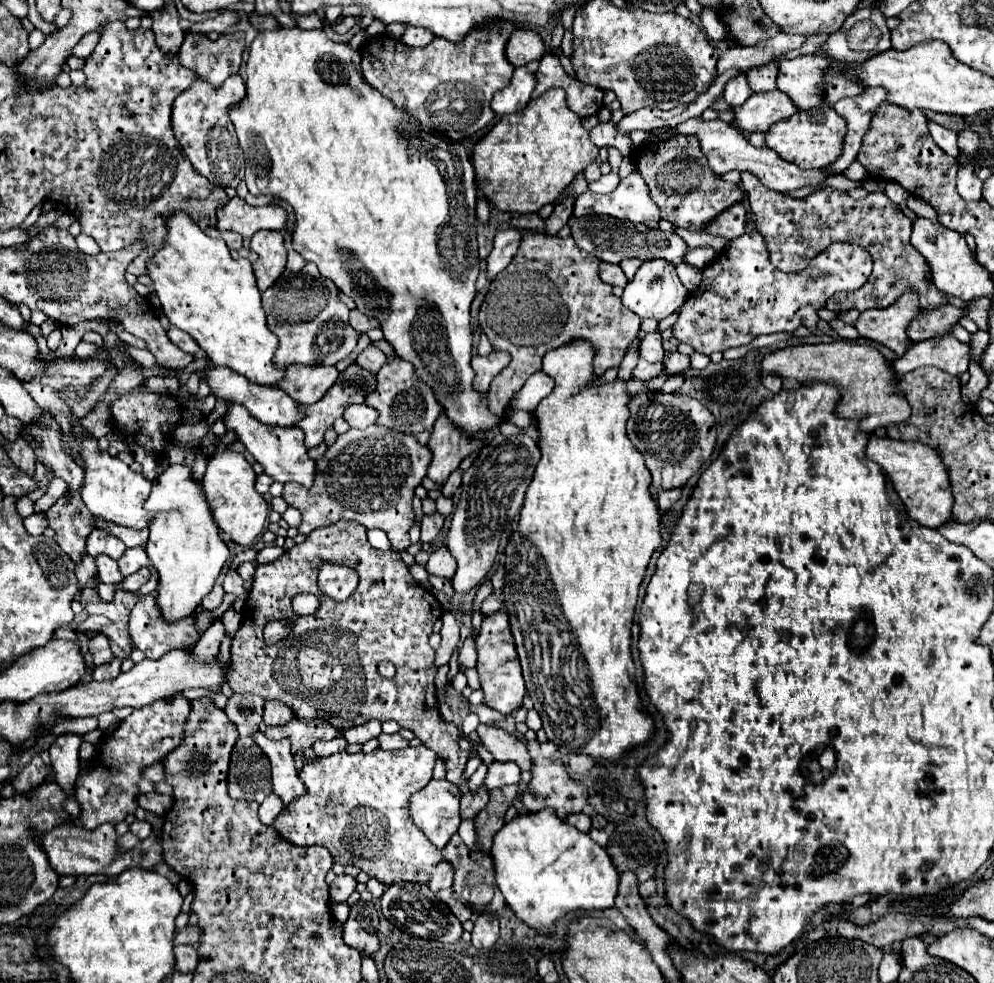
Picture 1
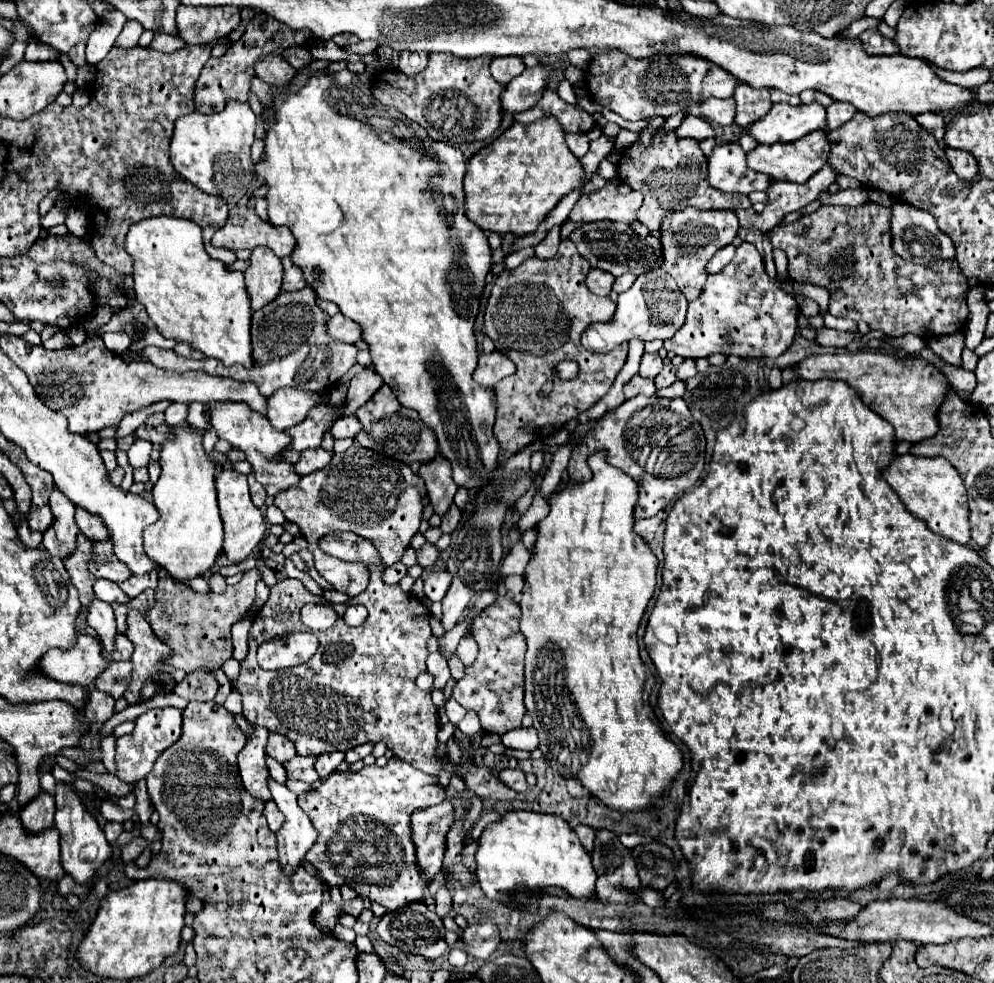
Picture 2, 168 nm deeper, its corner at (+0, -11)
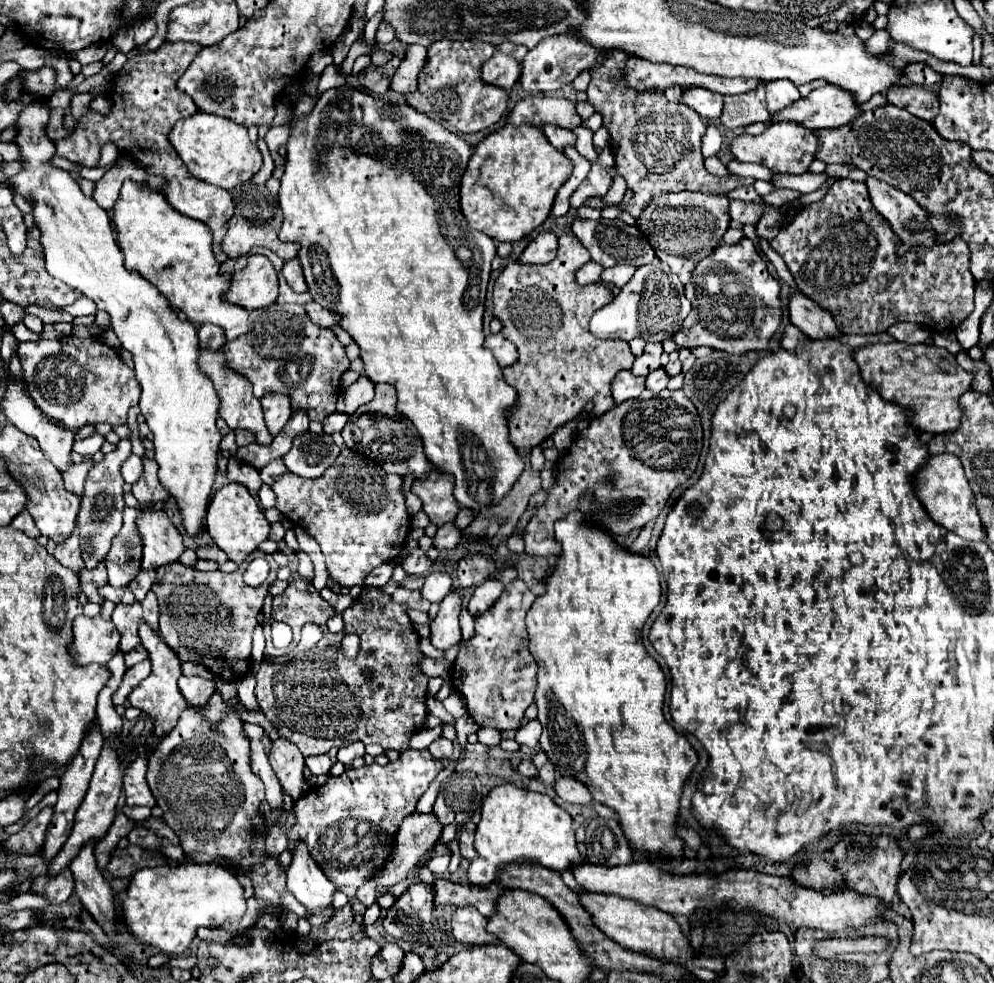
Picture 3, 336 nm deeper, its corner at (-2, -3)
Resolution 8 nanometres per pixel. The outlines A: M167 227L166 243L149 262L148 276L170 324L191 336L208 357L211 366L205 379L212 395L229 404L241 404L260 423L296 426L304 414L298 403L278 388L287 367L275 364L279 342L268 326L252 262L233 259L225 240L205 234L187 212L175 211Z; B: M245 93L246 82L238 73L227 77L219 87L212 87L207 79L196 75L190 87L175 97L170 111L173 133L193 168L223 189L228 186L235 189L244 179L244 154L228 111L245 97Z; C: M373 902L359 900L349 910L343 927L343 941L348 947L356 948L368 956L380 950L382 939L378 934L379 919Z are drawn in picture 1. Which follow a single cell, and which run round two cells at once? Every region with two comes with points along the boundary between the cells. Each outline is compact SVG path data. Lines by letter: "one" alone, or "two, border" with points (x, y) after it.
A: two, border (211, 365), (226, 366), (243, 375), (251, 383), (277, 388)
B: one
C: one

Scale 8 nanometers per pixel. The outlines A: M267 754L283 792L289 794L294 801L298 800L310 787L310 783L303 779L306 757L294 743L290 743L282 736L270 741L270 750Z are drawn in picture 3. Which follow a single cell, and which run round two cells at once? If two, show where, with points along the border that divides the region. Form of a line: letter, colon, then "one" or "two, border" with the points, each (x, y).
A: one

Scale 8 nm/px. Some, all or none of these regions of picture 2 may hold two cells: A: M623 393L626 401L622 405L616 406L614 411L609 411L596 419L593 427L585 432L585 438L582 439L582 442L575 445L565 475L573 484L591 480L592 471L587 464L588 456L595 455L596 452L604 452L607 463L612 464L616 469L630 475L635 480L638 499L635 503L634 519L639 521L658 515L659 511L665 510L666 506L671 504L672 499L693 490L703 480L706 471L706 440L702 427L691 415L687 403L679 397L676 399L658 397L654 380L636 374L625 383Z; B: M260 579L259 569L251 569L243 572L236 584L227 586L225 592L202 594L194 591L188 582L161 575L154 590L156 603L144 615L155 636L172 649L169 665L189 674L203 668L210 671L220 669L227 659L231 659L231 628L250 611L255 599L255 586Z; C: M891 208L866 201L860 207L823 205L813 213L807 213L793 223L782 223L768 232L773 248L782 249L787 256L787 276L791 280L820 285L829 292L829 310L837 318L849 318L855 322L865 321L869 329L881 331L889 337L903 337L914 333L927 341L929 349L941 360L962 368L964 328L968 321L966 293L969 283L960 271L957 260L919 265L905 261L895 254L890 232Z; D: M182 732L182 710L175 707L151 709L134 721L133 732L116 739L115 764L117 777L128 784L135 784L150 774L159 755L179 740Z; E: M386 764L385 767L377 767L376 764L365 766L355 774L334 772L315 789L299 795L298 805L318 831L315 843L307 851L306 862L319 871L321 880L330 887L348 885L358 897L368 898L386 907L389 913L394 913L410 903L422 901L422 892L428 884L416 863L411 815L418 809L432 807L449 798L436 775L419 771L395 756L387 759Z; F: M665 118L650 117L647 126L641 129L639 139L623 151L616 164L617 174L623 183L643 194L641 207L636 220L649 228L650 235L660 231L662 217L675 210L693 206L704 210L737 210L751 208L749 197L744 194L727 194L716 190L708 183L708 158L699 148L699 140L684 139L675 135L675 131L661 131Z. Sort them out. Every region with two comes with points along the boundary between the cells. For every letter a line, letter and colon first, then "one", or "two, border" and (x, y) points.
A: two, border (655, 395), (637, 394), (626, 400)
B: one
C: two, border (962, 331), (933, 336), (926, 340)
D: one
E: one
F: one

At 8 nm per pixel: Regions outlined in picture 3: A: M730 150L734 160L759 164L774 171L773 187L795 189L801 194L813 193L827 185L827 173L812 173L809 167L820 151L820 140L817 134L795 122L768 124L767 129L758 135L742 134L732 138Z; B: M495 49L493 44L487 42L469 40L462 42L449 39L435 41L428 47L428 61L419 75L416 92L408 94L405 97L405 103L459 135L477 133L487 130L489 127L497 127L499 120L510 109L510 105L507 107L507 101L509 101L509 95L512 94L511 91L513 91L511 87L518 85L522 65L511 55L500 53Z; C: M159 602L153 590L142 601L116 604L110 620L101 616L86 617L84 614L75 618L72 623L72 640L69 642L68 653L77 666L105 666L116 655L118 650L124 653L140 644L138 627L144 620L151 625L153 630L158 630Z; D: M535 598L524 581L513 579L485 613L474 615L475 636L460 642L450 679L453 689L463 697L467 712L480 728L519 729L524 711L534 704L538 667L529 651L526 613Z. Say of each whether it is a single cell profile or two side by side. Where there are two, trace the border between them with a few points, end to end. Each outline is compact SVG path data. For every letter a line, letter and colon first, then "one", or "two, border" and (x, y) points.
A: two, border (808, 170), (801, 173), (774, 174)
B: two, border (494, 50), (482, 64), (480, 76), (486, 82), (510, 91)
C: two, border (111, 620), (120, 635), (118, 643), (120, 649)
D: one

